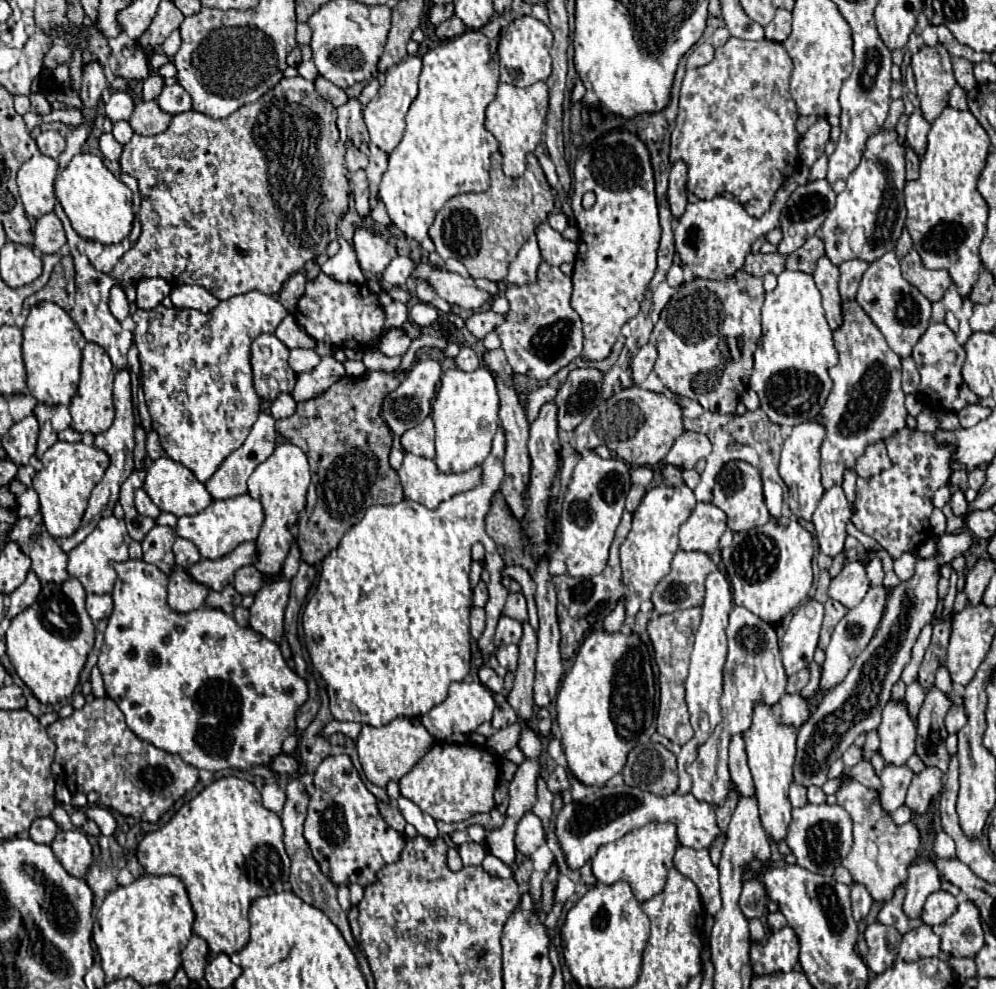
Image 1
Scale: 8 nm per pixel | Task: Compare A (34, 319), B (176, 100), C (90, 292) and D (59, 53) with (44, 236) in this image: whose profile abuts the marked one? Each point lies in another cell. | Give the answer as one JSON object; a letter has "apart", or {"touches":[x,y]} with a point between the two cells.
{"A":"apart","B":"apart","C":{"touches":[63,227]},"D":"apart"}

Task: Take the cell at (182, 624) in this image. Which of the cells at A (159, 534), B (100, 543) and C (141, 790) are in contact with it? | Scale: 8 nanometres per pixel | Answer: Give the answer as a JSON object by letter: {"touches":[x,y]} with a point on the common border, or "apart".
{"A":{"touches":[156,566]},"B":{"touches":[116,572]},"C":{"touches":[146,740]}}

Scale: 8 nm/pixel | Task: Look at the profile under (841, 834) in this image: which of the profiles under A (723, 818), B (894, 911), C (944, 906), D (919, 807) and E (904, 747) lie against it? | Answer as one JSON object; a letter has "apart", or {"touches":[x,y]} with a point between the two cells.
{"A":"apart","B":"apart","C":"apart","D":"apart","E":"apart"}

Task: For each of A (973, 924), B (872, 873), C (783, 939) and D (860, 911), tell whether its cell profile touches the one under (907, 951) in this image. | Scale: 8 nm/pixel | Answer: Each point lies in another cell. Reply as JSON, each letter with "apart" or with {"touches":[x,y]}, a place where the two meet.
{"A":{"touches":[937,936]},"B":"apart","C":"apart","D":"apart"}

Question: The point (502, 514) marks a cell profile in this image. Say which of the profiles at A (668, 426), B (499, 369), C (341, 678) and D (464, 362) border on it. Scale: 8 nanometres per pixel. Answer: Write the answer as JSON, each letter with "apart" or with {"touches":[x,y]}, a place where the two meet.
{"A":"apart","B":{"touches":[508,506]},"C":{"touches":[488,510]},"D":"apart"}

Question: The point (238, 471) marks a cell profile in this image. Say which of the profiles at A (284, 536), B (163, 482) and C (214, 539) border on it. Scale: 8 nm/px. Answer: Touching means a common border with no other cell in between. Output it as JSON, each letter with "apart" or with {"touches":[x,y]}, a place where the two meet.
{"A":{"touches":[257,466]},"B":{"touches":[208,492]},"C":{"touches":[229,497]}}

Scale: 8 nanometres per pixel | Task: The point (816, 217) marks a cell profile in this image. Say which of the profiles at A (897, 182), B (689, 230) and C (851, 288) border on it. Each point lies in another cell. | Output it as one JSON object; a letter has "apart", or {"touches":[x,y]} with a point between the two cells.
{"A":{"touches":[828,214]},"B":{"touches":[785,203]},"C":"apart"}

